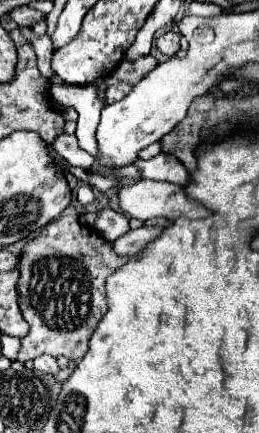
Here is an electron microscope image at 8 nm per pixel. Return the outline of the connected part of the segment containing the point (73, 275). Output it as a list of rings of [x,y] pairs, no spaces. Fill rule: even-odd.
[[[74,213],[62,215],[40,229],[40,235],[30,239],[20,257],[18,257],[18,303],[22,309],[22,317],[30,325],[30,333],[22,339],[22,347],[18,353],[18,361],[24,363],[28,359],[36,359],[42,353],[48,353],[52,357],[64,355],[68,359],[80,361],[82,355],[88,351],[88,341],[98,325],[98,321],[108,311],[106,303],[106,277],[112,275],[116,269],[120,269],[124,263],[128,263],[132,257],[120,257],[114,253],[112,243],[106,241],[98,231],[84,227],[78,223],[78,217]]]

